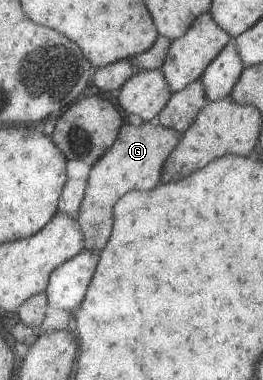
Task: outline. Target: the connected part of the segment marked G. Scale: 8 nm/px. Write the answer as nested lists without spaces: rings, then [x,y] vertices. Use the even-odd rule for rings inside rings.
[[[160,122],[143,123],[140,127],[125,124],[116,144],[97,164],[92,166],[83,205],[78,216],[84,232],[86,249],[102,253],[112,239],[117,202],[132,191],[149,192],[161,185],[167,160],[181,143],[182,134]]]

